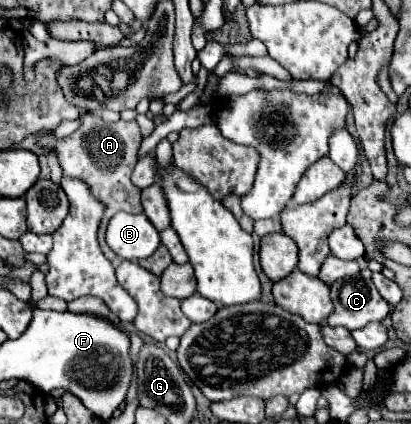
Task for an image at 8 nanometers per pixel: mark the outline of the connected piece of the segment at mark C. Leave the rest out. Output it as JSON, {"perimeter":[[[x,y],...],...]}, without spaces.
{"perimeter":[[[357,276],[341,278],[331,286],[335,310],[327,318],[329,326],[359,330],[369,322],[381,322],[389,314],[389,304],[381,298],[371,280]]]}

